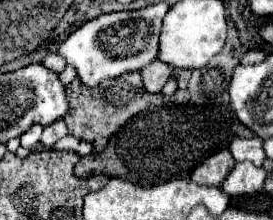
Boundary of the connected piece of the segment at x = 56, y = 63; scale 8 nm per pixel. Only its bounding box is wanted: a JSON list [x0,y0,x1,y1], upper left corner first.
[42,53,66,73]

